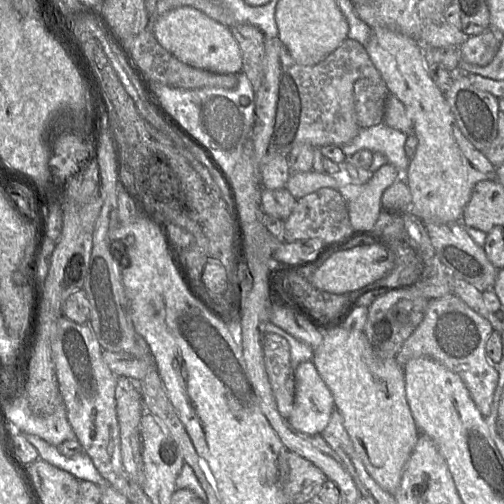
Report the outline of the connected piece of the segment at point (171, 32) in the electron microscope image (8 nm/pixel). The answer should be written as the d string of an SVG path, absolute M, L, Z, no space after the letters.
M192 7L168 11L155 21L154 35L159 44L182 63L217 74L242 72L242 53L230 28Z

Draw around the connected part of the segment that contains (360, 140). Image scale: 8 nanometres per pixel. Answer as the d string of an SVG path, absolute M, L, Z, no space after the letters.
M383 121L378 125L361 128L358 135L341 148L347 157L364 149L372 153L380 152L386 157L387 162L398 170L399 179L404 179L410 162L404 149L406 138L405 133L389 127Z

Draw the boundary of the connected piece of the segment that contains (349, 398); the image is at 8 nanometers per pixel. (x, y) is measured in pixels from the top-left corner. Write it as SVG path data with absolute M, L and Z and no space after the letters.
M345 326L323 332L322 343L314 349L312 361L332 393L334 408L343 416L344 427L366 470L381 488L394 495L399 489L406 462L419 438L419 429L406 398L403 368L396 358L378 357L364 330L349 330Z

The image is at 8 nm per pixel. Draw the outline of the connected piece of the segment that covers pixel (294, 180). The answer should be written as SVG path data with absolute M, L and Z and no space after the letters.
M342 165L340 174L319 173L314 170L303 173L292 173L286 183L286 189L296 198L300 199L321 188L338 189L341 185L353 183L353 179Z

